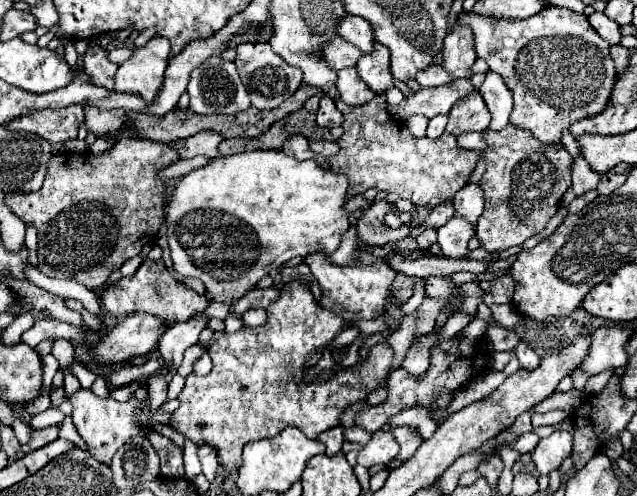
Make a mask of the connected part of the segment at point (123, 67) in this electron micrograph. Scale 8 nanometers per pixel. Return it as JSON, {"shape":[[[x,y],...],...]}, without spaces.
{"shape":[[[152,38],[144,48],[136,48],[134,56],[120,64],[116,72],[116,92],[138,94],[148,104],[156,100],[168,66],[170,44],[166,38]]]}

